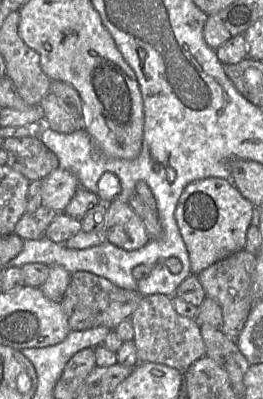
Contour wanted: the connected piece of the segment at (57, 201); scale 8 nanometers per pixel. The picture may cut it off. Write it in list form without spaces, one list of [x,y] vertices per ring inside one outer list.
[[[57,168],[41,180],[42,205],[64,212],[79,188],[79,180],[72,172]]]

